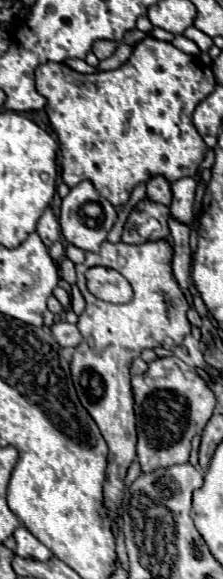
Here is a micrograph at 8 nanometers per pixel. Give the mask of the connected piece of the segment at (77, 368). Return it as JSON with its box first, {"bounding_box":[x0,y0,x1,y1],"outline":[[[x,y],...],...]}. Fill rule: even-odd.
{"bounding_box":[70,240,190,520],"outline":[[[150,240],[144,244],[110,244],[104,242],[100,252],[86,252],[84,264],[76,266],[76,286],[80,288],[86,308],[78,316],[78,330],[82,334],[80,346],[74,350],[70,372],[74,388],[82,406],[96,420],[106,444],[108,444],[108,468],[104,486],[104,506],[110,520],[120,516],[120,504],[124,494],[126,470],[136,458],[136,418],[134,400],[130,388],[130,362],[140,356],[144,348],[178,346],[186,334],[190,334],[190,322],[186,318],[188,300],[180,290],[172,274],[172,244],[168,240]],[[96,264],[118,270],[134,288],[134,300],[128,304],[110,304],[102,300],[92,300],[84,282],[84,272]]]}

